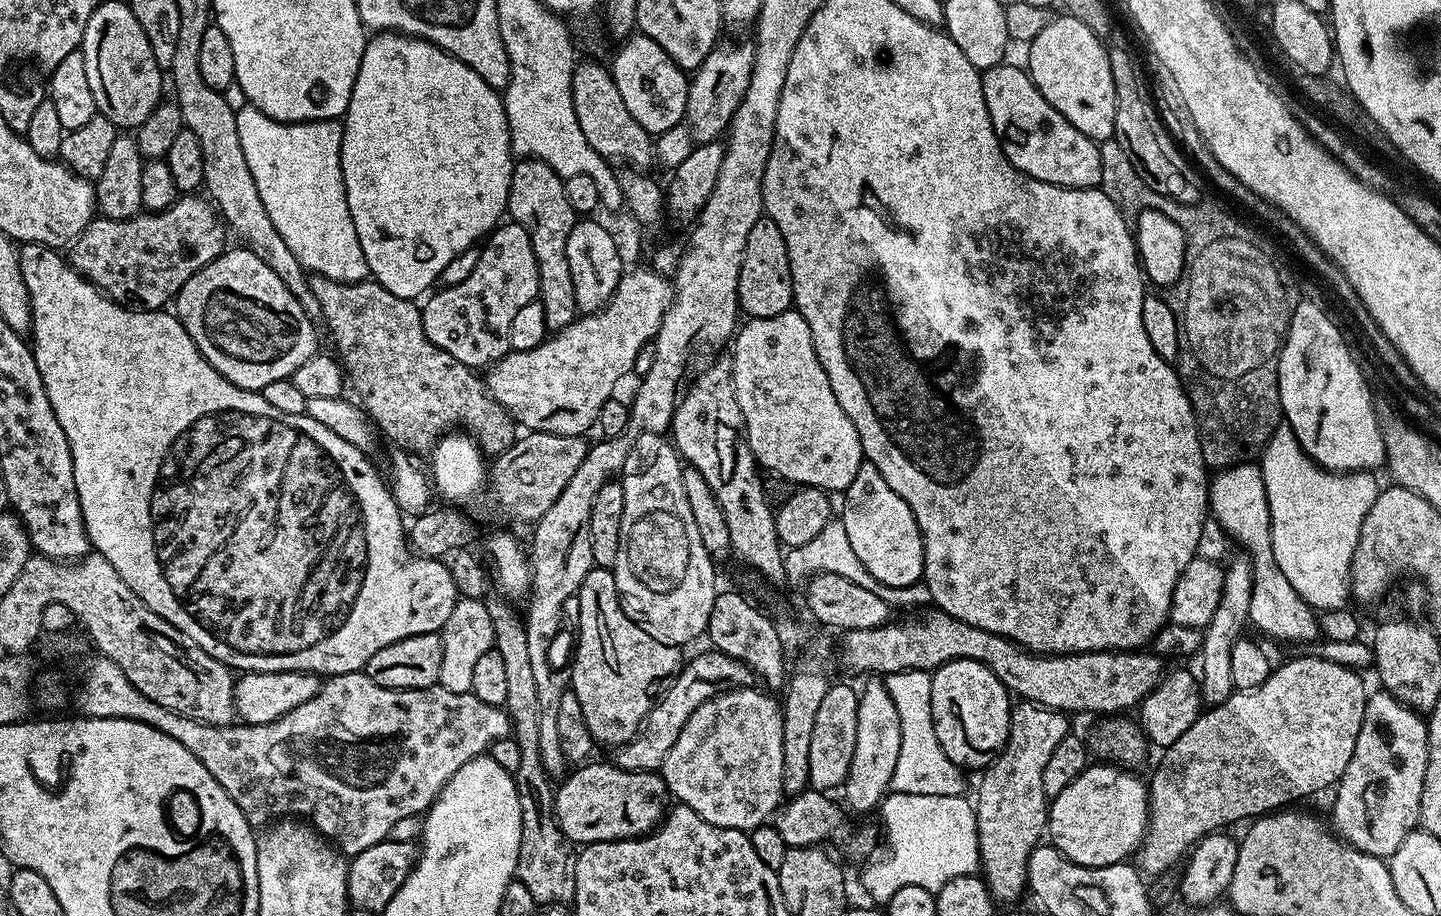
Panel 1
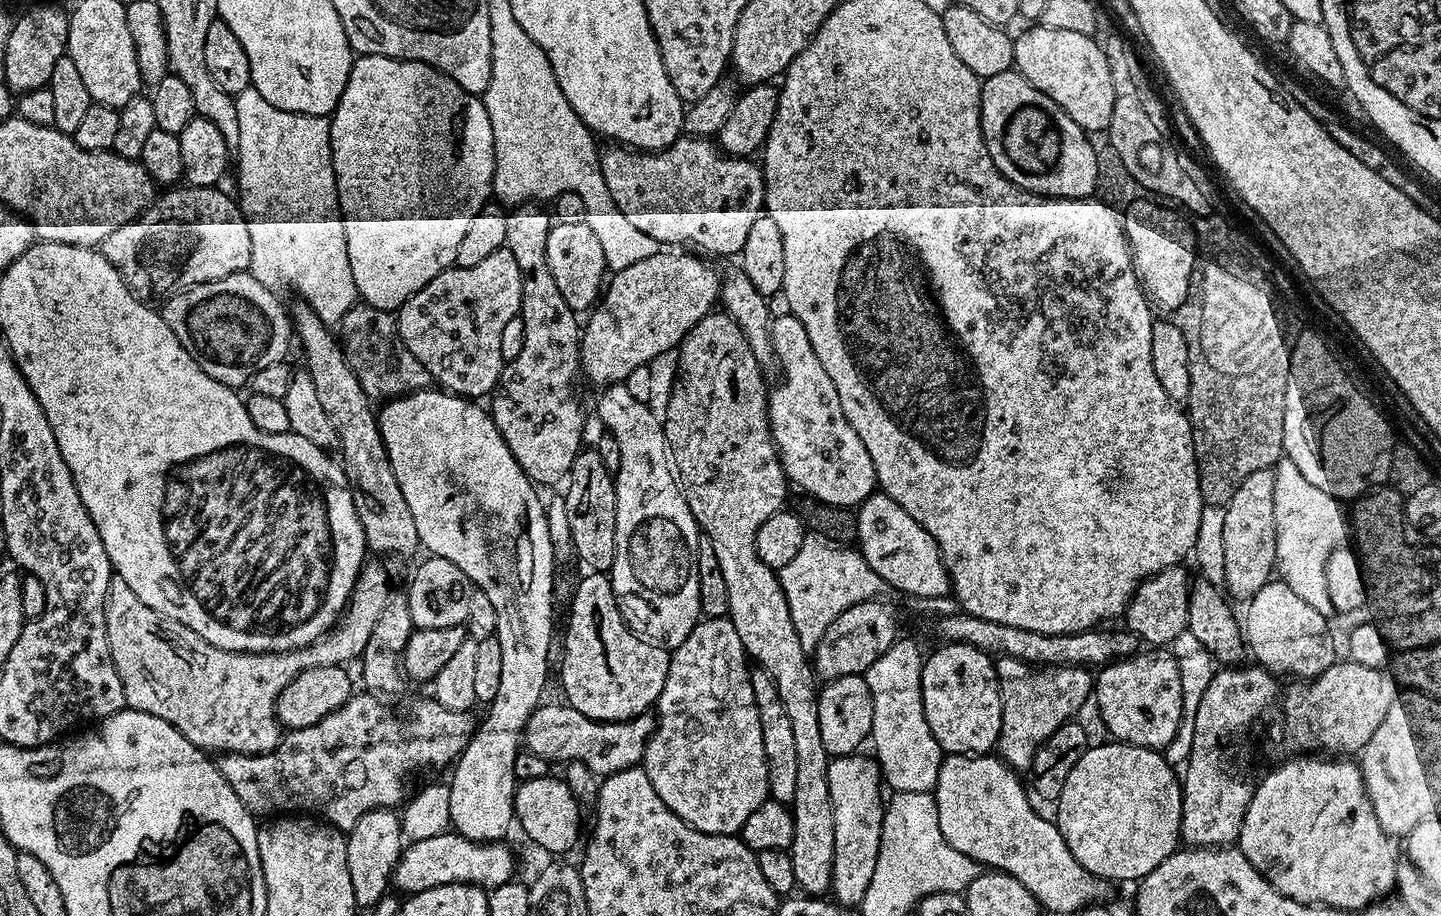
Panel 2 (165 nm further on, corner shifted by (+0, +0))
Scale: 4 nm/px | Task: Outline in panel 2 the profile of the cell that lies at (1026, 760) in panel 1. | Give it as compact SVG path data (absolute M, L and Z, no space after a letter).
M1001 656L995 661L996 677L1000 680L1000 705L1002 706L1002 722L1000 723L1000 738L998 741L998 756L1009 767L1015 770L1031 769L1034 754L1058 730L1058 726L1069 723L1080 712L1084 703L1089 703L1094 692L1094 676L1087 667L1072 667L1057 664L1055 667L1037 666L1026 661L1016 660L1014 657Z

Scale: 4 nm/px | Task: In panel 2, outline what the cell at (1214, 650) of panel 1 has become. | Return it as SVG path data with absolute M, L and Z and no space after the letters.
M1274 472L1250 474L1224 506L1222 546L1225 555L1223 587L1233 601L1249 602L1273 577L1277 556L1277 526L1274 522Z

